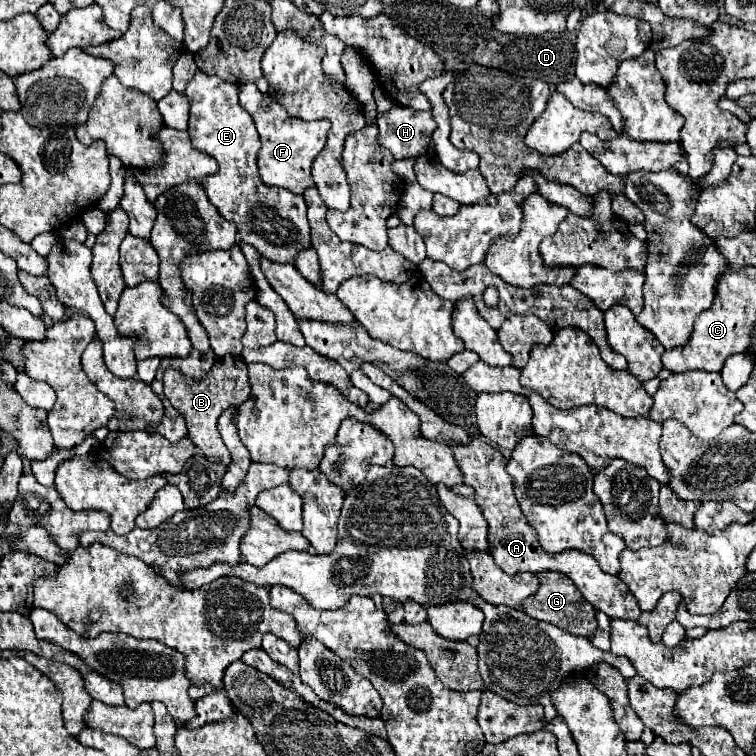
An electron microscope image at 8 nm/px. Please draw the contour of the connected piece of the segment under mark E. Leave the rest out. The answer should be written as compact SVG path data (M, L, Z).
M196 70L184 94L190 98L188 134L192 146L218 162L218 172L206 176L202 182L208 200L222 218L238 226L238 232L246 236L242 242L254 246L262 256L274 262L294 264L294 256L302 248L310 248L306 204L300 194L284 188L270 188L260 180L256 164L260 140L250 114L238 102L238 86Z

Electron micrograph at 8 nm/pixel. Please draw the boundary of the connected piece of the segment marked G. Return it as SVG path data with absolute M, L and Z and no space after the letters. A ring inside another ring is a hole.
M538 572L536 574L540 580L540 586L536 590L534 596L528 596L526 600L522 600L520 610L526 612L528 616L532 616L534 620L540 622L550 622L566 632L572 632L576 636L592 636L592 632L596 630L596 618L594 618L594 608L590 606L588 600L584 600L584 596L578 592L578 588L574 588L572 580L562 576L562 572Z

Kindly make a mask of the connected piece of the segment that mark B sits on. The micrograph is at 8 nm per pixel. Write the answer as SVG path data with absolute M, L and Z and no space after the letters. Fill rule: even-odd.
M222 356L200 380L194 380L176 368L168 368L164 372L164 394L170 400L170 404L186 418L188 438L202 452L202 456L206 456L206 460L210 462L222 462L224 466L228 466L230 454L218 434L216 422L226 408L238 406L250 396L250 378L246 362L240 356Z

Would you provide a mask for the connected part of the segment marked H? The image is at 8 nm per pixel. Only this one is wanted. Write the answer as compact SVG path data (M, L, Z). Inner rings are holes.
M394 104L388 112L376 116L378 142L394 152L394 158L416 158L426 152L426 142L436 130L430 112L416 112Z

